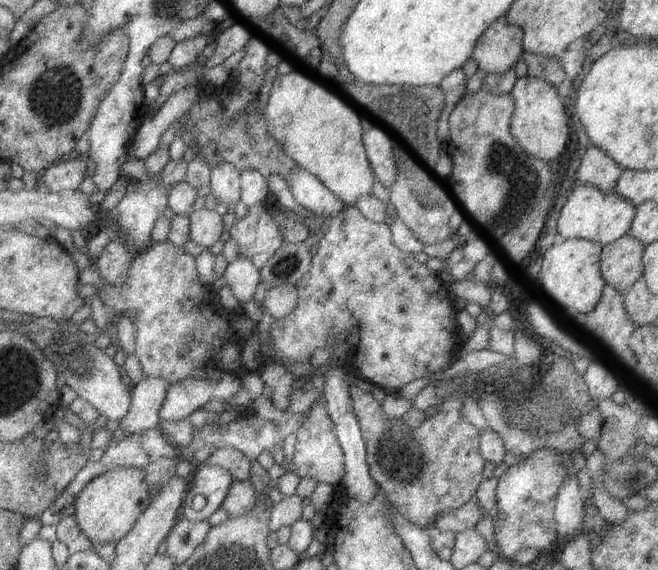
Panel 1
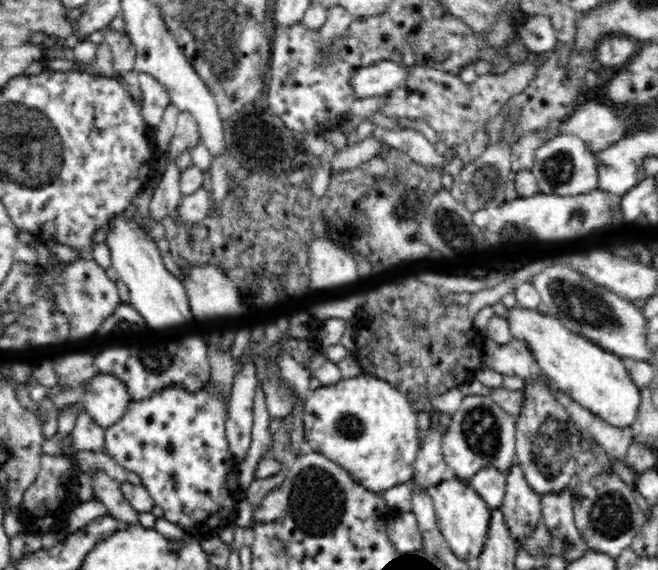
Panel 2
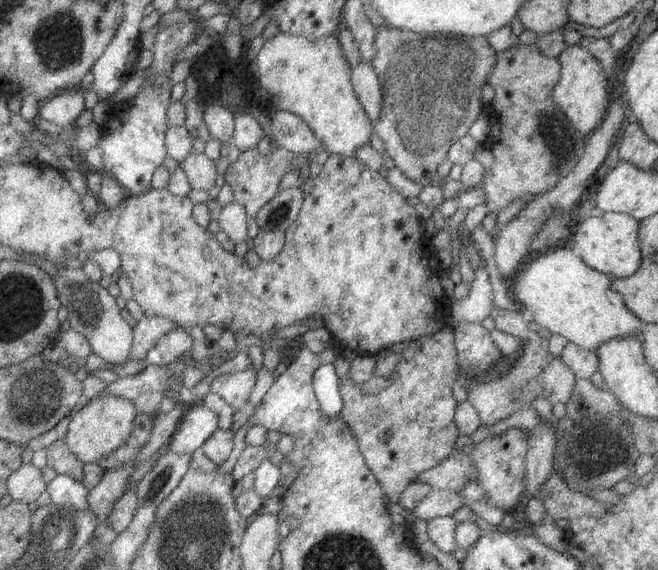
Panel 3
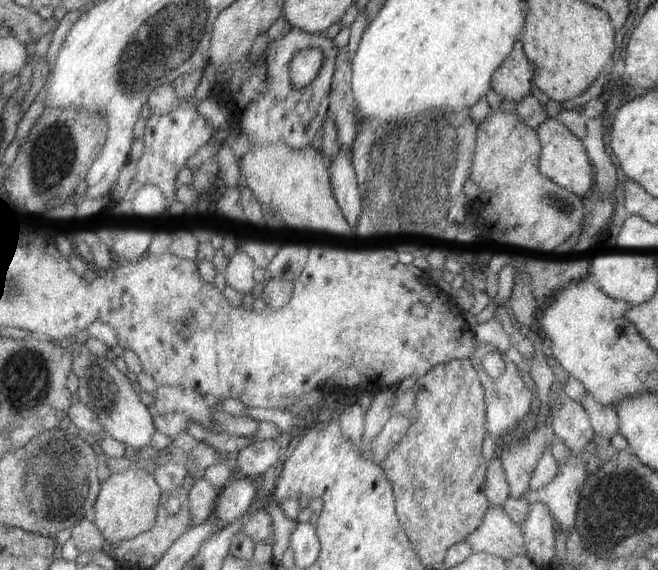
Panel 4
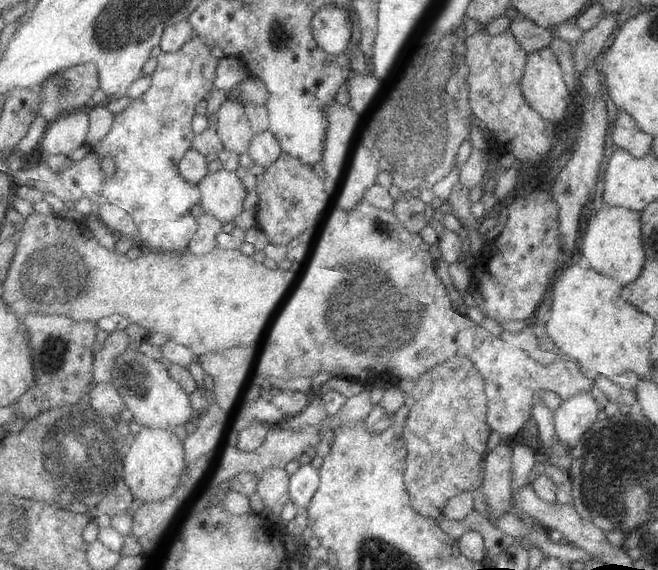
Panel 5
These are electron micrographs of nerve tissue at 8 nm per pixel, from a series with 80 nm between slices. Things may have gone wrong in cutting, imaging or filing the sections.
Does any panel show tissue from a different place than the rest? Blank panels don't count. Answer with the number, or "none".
2

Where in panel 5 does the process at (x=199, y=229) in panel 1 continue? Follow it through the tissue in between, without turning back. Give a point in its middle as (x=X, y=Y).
(x=224, y=194)

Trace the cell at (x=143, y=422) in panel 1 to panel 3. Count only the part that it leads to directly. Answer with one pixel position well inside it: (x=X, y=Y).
(x=148, y=332)

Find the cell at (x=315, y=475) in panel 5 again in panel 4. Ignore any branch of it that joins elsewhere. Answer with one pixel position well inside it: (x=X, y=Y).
(x=305, y=543)

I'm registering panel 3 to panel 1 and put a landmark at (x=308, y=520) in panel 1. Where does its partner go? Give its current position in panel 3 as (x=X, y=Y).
(x=275, y=469)

